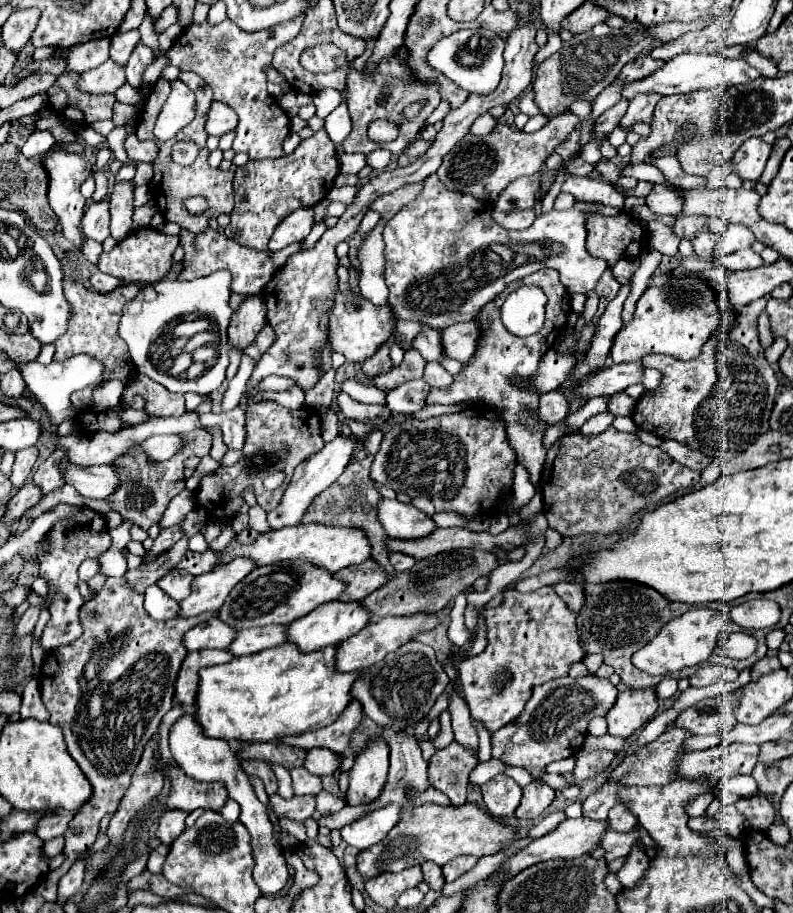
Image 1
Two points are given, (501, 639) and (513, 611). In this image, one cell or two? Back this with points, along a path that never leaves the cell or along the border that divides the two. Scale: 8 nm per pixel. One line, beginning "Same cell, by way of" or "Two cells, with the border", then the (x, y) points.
Same cell, by way of (511, 626)

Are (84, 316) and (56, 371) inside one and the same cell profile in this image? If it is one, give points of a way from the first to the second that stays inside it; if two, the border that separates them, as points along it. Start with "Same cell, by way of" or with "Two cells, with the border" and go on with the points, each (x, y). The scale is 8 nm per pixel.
Two cells, with the border (54, 361), (63, 362), (63, 360), (72, 358), (77, 354), (94, 356), (104, 364), (104, 372), (99, 384)

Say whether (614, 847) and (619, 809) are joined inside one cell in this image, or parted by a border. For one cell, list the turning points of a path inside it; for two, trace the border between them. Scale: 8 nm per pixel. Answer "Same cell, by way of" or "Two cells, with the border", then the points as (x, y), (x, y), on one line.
Two cells, with the border (608, 831), (620, 832), (621, 834), (625, 834), (627, 832), (631, 832), (631, 830), (636, 829)

